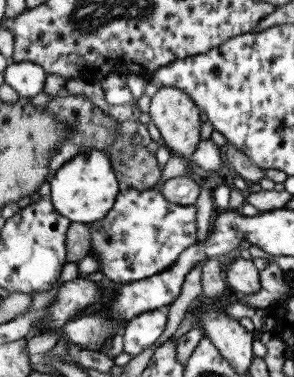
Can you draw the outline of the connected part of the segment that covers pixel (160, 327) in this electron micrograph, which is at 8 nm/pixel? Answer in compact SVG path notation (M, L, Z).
M166 309L146 311L129 321L122 335L124 336L124 353L132 358L144 349L156 344L167 325Z

